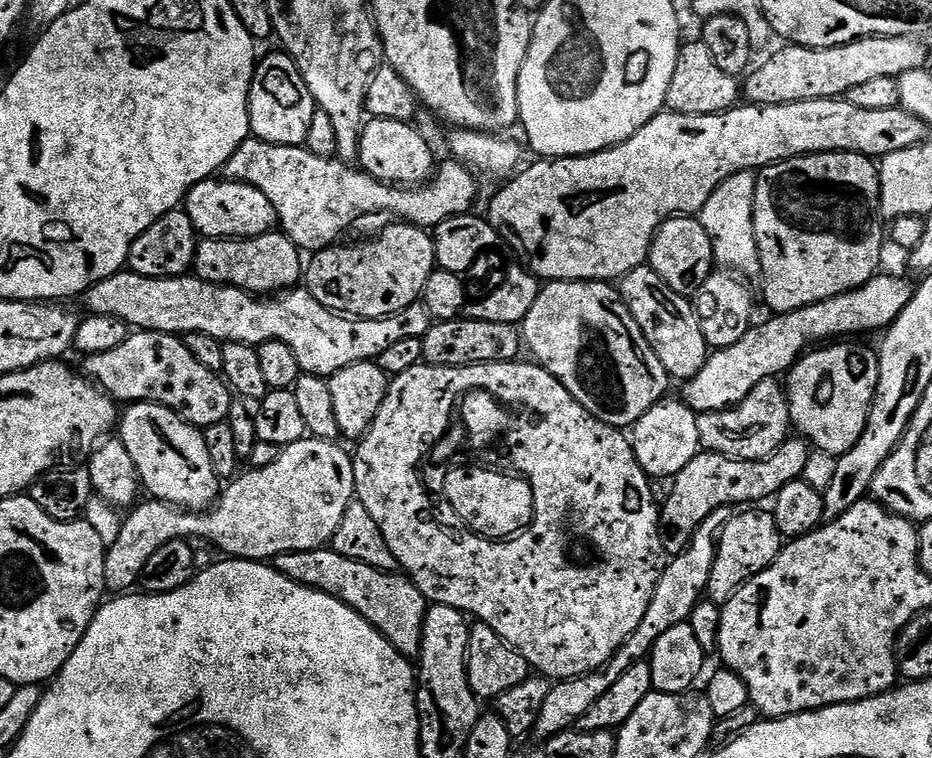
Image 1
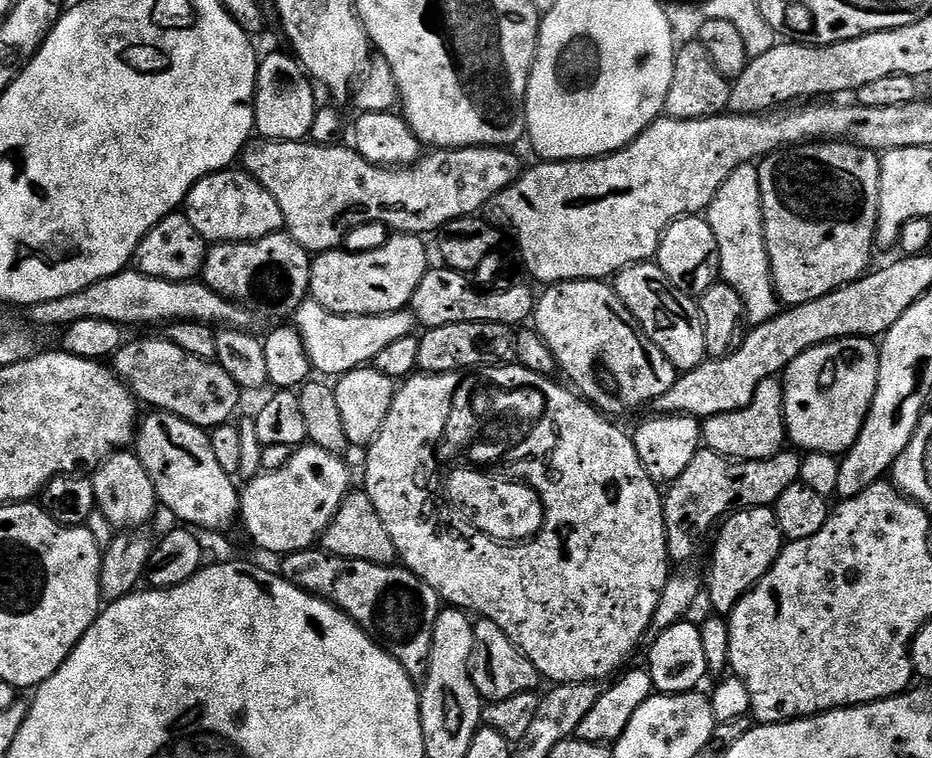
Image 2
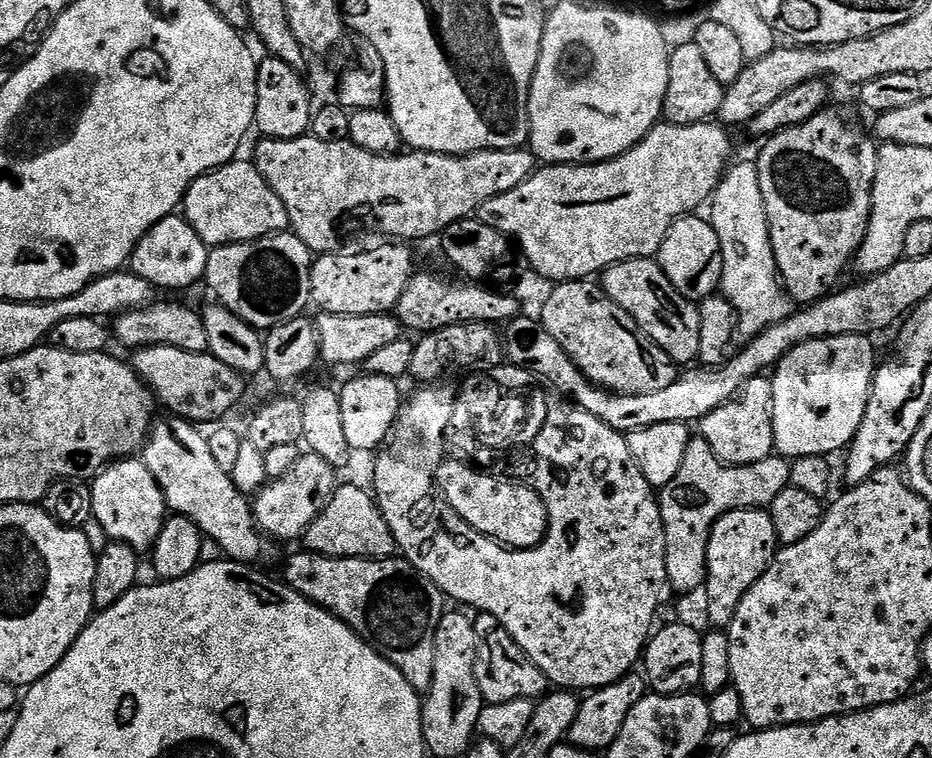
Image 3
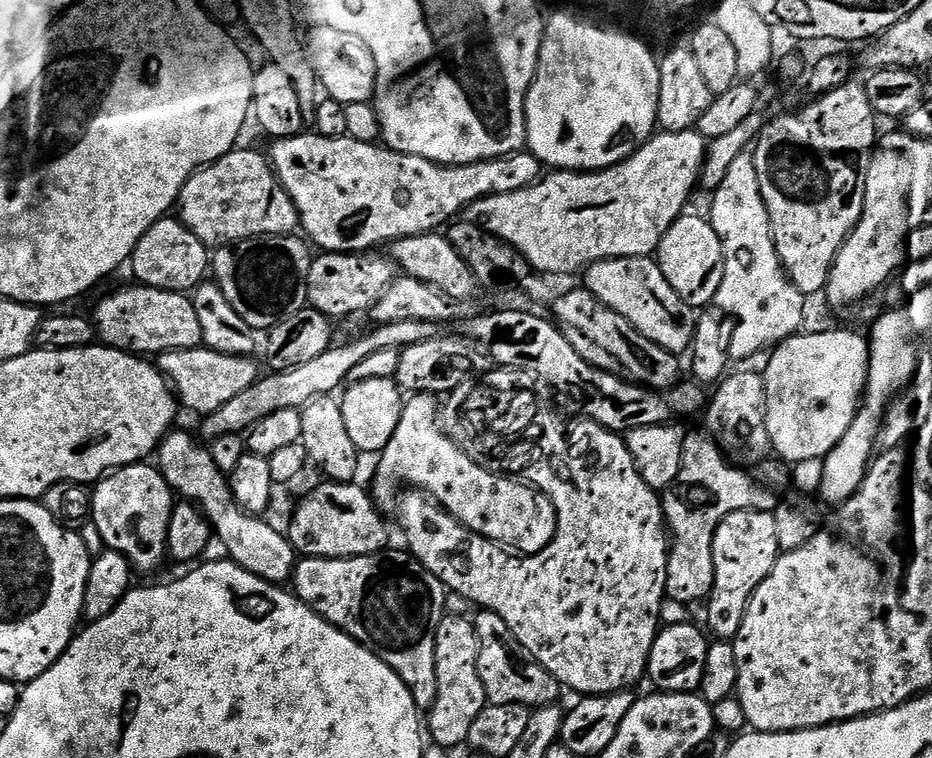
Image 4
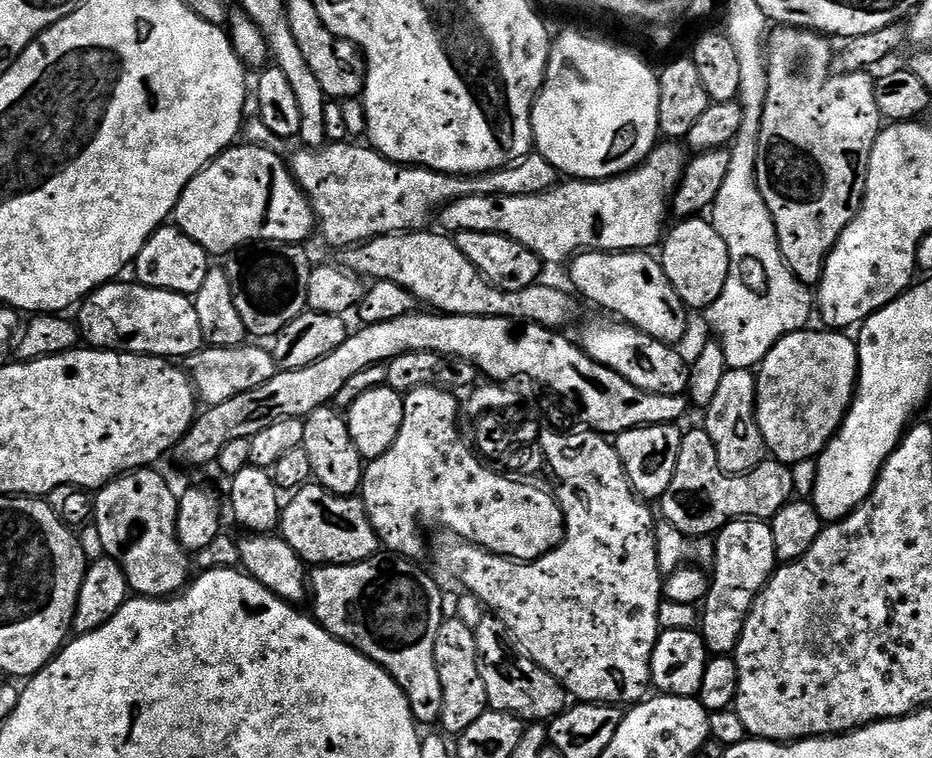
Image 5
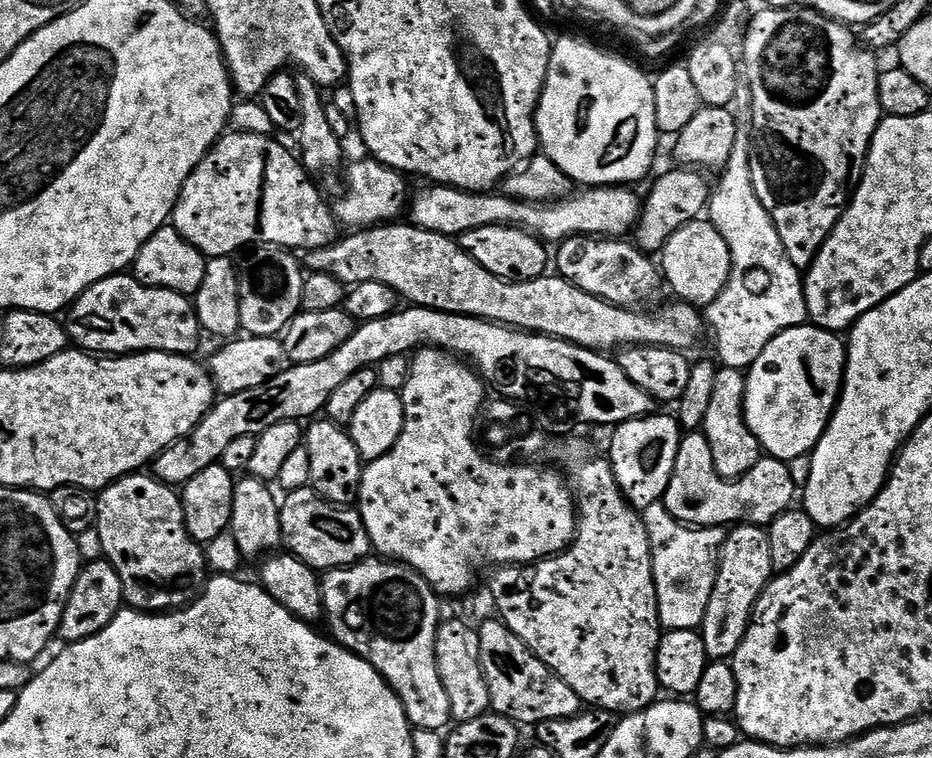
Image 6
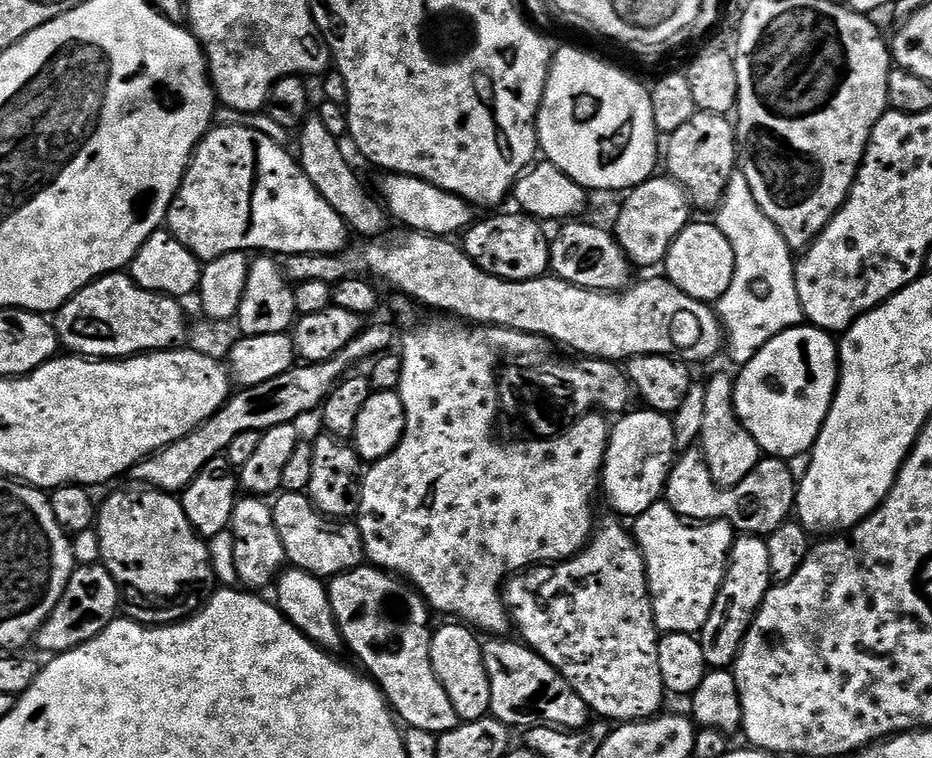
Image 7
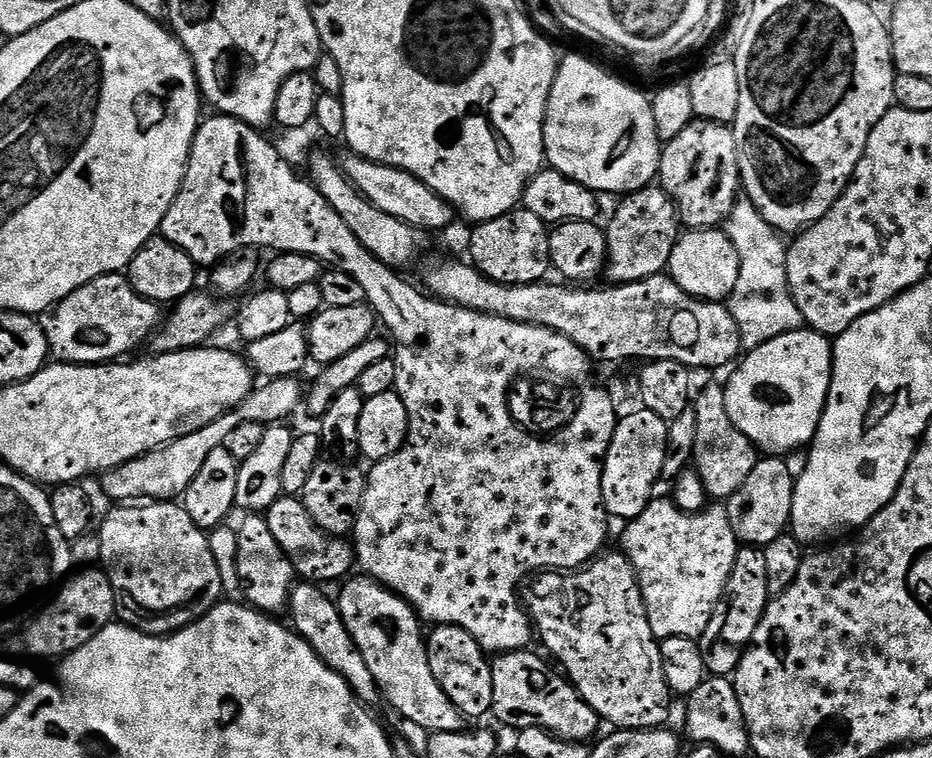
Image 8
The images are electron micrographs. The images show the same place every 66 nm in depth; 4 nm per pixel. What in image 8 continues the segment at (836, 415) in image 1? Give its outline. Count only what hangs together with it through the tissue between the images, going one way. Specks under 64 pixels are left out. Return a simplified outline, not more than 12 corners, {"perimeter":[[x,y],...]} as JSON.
{"perimeter":[[782,334],[724,384],[734,426],[768,454],[811,445],[833,341]]}

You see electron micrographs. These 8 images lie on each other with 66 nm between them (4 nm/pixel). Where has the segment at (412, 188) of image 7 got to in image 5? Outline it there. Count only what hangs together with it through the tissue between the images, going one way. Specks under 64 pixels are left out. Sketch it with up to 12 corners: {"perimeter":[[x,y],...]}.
{"perimeter":[[685,149],[542,194],[445,204],[443,231],[502,234],[545,265],[652,250]]}

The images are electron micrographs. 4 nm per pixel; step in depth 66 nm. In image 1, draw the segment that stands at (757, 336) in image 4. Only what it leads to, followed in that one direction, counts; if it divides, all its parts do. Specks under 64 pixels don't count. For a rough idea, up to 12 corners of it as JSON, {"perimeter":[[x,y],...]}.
{"perimeter":[[756,177],[726,178],[698,213],[715,263],[736,274],[760,263]]}

